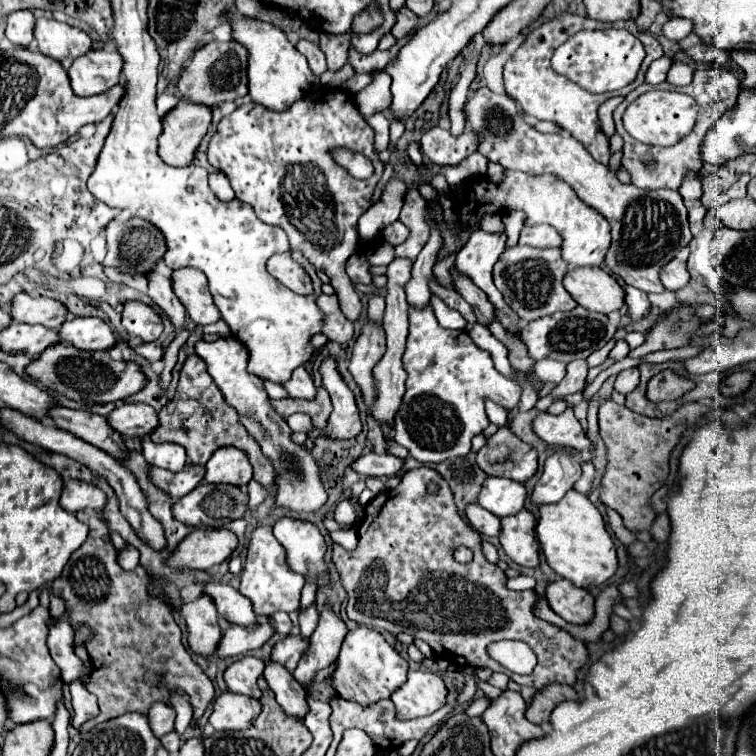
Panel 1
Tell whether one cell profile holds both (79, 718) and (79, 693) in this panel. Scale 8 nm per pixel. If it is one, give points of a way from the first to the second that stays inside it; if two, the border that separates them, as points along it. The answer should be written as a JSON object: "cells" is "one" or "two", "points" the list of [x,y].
{"cells":"one","points":[[81,706]]}

